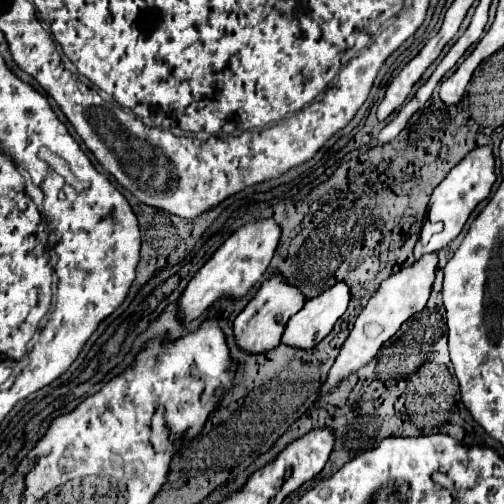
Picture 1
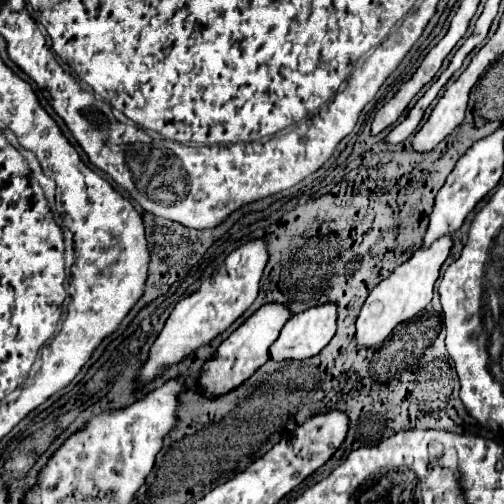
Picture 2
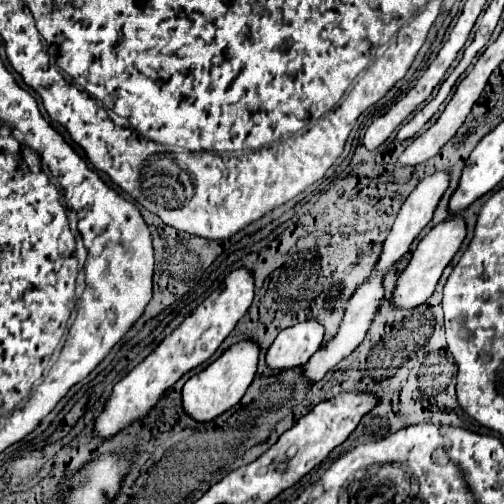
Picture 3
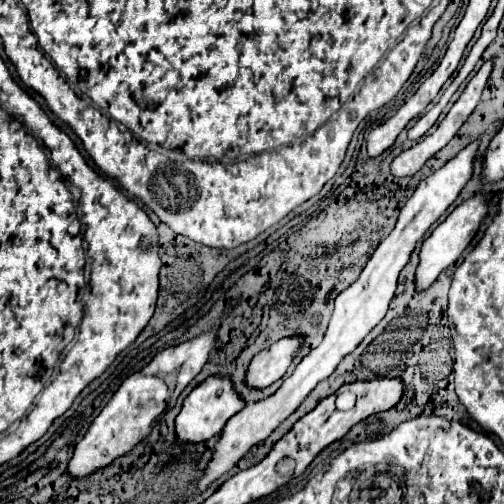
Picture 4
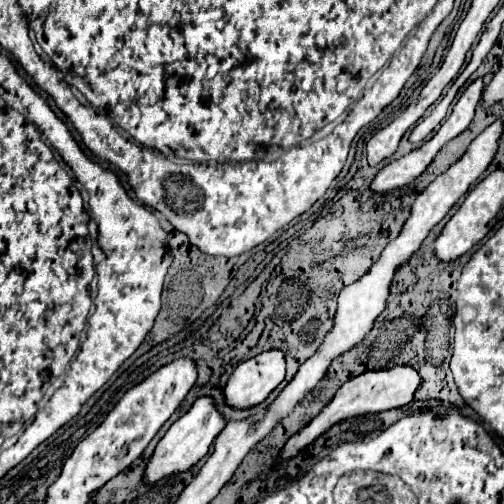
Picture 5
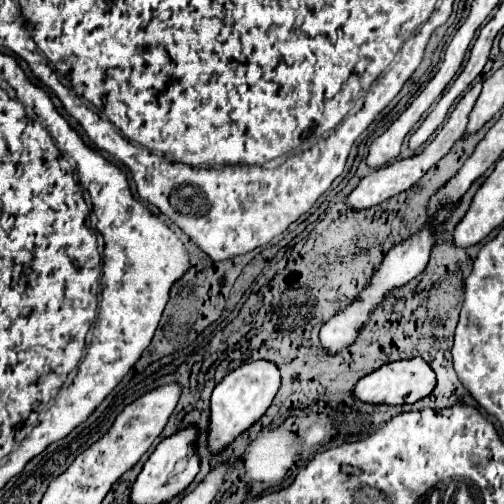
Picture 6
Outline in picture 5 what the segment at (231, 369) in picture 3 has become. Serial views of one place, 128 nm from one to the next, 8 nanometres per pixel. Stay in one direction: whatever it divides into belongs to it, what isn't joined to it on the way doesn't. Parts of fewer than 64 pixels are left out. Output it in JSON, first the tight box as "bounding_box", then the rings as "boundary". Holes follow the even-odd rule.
{"bounding_box":[144,398,226,484],"boundary":[[[198,398],[192,408],[178,418],[170,430],[162,436],[162,440],[158,442],[154,454],[150,456],[146,470],[144,470],[144,484],[156,484],[168,476],[176,476],[176,474],[184,474],[188,472],[198,460],[202,460],[212,444],[212,440],[222,432],[226,420],[218,414],[218,410],[214,408],[212,398]]]}

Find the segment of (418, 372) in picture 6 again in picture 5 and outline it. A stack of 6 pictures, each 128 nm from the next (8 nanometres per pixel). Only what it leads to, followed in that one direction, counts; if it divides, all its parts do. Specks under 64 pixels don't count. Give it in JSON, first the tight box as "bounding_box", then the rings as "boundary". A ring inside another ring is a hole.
{"bounding_box":[280,364,422,460],"boundary":[[[396,364],[396,366],[390,366],[390,368],[384,368],[384,370],[370,370],[370,372],[364,372],[352,380],[348,380],[346,384],[340,386],[340,390],[336,392],[334,400],[304,428],[300,430],[298,434],[294,434],[280,458],[282,460],[288,460],[292,456],[296,456],[298,452],[302,452],[308,444],[312,444],[320,434],[324,434],[328,428],[332,428],[336,422],[344,420],[344,418],[350,418],[350,416],[360,416],[360,414],[368,414],[368,412],[382,412],[382,410],[390,410],[390,408],[400,408],[400,406],[406,406],[412,402],[414,398],[414,392],[418,390],[418,386],[422,384],[422,378],[418,376],[418,372],[408,366],[408,364]]]}

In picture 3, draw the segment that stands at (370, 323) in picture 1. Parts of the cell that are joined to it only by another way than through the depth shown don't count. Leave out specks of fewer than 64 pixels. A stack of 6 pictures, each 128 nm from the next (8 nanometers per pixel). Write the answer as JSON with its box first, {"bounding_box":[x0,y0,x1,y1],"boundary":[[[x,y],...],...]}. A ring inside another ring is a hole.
{"bounding_box":[394,216,466,310],"boundary":[[[462,216],[448,218],[448,220],[440,222],[438,226],[434,226],[420,240],[418,248],[412,254],[412,260],[410,260],[408,268],[398,276],[398,284],[396,284],[396,290],[394,290],[394,306],[404,308],[404,310],[412,310],[412,308],[420,306],[422,302],[426,302],[432,296],[444,268],[450,264],[454,254],[460,250],[464,238],[466,238],[466,220]]]}

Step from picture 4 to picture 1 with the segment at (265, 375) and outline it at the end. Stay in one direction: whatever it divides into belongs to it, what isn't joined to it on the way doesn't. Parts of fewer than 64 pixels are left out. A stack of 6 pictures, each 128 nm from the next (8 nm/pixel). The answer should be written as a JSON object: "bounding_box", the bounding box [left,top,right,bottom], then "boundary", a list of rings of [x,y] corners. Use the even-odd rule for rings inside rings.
{"bounding_box":[280,282,350,348],"boundary":[[[338,282],[330,290],[308,300],[302,310],[288,320],[280,342],[290,348],[316,348],[318,340],[324,340],[332,332],[336,320],[346,312],[348,302],[350,290],[346,282]]]}

